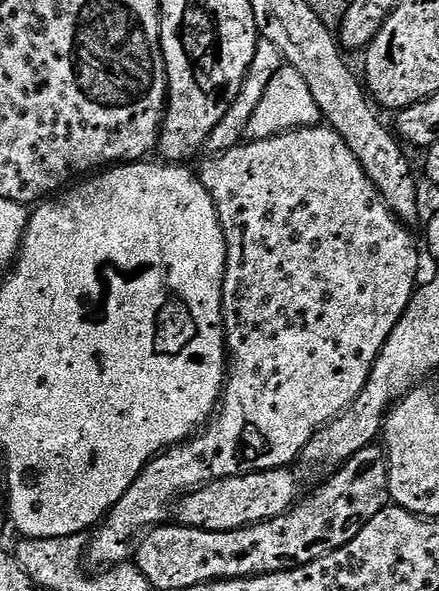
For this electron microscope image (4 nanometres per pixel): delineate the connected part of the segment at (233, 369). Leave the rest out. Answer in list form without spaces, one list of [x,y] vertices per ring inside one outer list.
[[[317,124],[315,126],[302,127],[298,130],[286,131],[283,134],[274,135],[268,139],[258,139],[256,141],[245,141],[243,144],[236,145],[232,150],[228,150],[223,154],[218,154],[215,157],[209,157],[204,163],[205,166],[198,170],[198,177],[200,183],[206,188],[206,192],[214,200],[214,208],[218,212],[218,220],[220,227],[224,233],[226,240],[226,268],[224,269],[224,295],[222,296],[222,312],[224,313],[224,344],[226,347],[226,377],[224,380],[224,392],[218,403],[218,409],[215,411],[214,420],[209,421],[191,440],[177,444],[171,448],[165,449],[163,452],[156,455],[151,462],[145,466],[143,472],[134,480],[134,484],[130,484],[130,488],[122,496],[122,500],[118,500],[118,504],[114,504],[114,508],[109,510],[104,521],[95,527],[94,533],[91,535],[90,541],[86,546],[86,562],[92,568],[107,568],[109,566],[118,566],[127,563],[130,558],[130,546],[124,542],[139,539],[149,528],[159,526],[167,523],[173,517],[174,507],[177,505],[179,499],[183,498],[185,494],[192,493],[193,490],[199,490],[202,486],[209,486],[212,482],[217,482],[223,478],[241,478],[244,474],[255,474],[265,470],[278,470],[281,468],[291,467],[293,463],[299,459],[300,455],[304,453],[306,444],[314,437],[318,430],[321,430],[328,423],[333,422],[339,414],[344,413],[345,410],[351,406],[354,399],[362,392],[362,388],[366,384],[368,377],[371,374],[372,365],[375,364],[376,358],[379,356],[380,350],[390,337],[393,328],[398,324],[401,316],[407,310],[407,306],[411,302],[411,298],[418,287],[418,280],[416,280],[416,273],[420,270],[420,254],[416,251],[416,242],[412,239],[412,234],[407,225],[401,222],[380,198],[379,192],[374,188],[374,184],[368,179],[363,168],[358,164],[358,160],[353,158],[348,153],[348,145],[346,140],[342,140],[342,136],[338,136],[338,132],[334,132],[331,126],[327,124]]]

